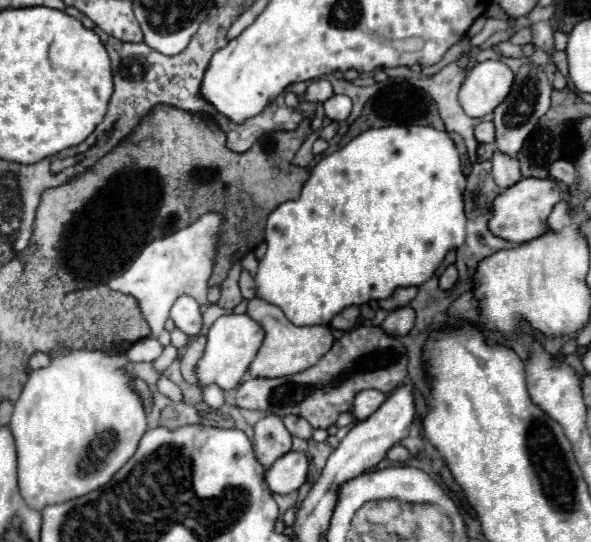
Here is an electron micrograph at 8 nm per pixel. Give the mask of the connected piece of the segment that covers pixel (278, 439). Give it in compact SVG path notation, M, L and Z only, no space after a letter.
M266 415L254 425L254 453L264 469L270 469L278 457L290 451L290 447L292 435L278 415Z

